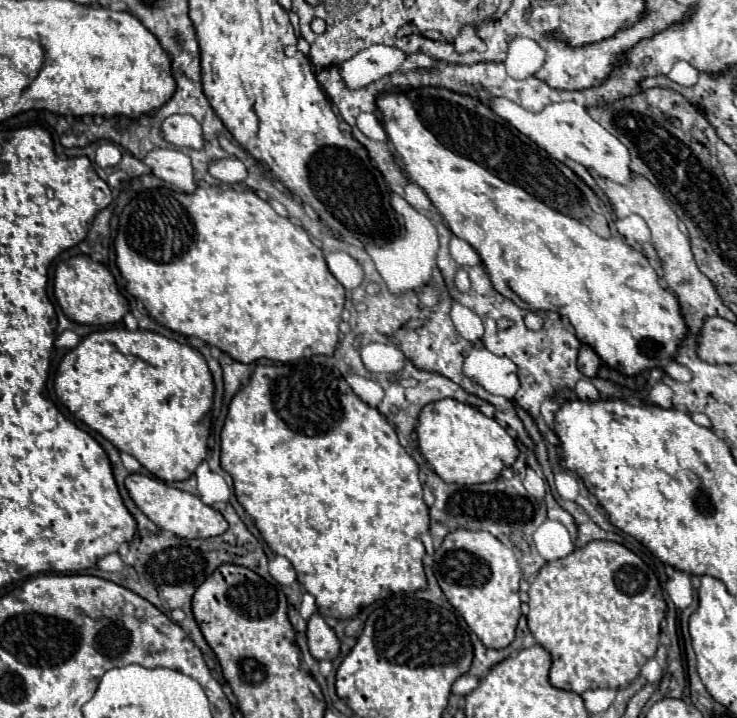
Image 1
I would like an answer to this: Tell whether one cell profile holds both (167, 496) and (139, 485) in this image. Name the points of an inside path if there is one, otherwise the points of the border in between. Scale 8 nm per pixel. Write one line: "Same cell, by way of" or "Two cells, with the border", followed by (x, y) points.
Same cell, by way of (154, 487)

